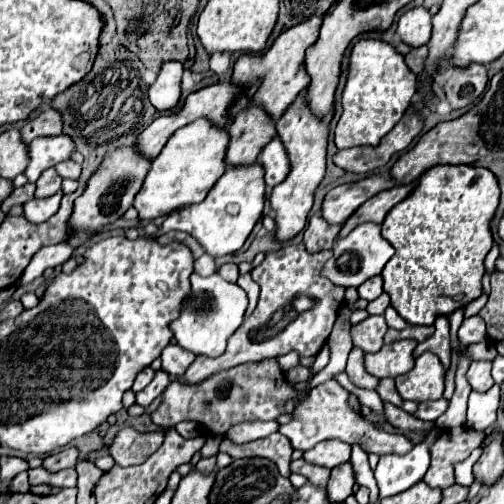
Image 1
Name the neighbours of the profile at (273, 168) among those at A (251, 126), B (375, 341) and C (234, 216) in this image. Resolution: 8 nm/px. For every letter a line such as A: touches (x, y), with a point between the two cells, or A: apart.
A: touches (263, 147)
B: apart
C: touches (263, 175)

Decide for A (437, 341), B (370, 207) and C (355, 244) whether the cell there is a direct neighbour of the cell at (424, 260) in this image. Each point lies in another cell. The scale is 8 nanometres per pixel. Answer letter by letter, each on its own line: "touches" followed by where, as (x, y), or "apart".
A: touches (439, 316)
B: touches (397, 203)
C: touches (391, 245)

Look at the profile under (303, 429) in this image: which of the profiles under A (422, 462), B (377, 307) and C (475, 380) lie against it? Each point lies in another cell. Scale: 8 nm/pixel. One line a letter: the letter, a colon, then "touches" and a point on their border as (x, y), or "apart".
A: touches (398, 454)
B: apart
C: apart

